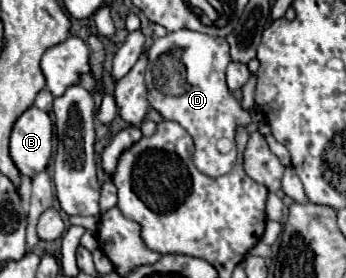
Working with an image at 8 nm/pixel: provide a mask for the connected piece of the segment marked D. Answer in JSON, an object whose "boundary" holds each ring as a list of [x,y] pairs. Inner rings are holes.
{"boundary":[[[189,29],[173,31],[167,33],[161,39],[155,39],[153,45],[149,47],[149,65],[145,73],[147,89],[149,89],[149,103],[155,111],[159,111],[165,119],[181,123],[187,133],[195,141],[195,155],[193,163],[195,167],[209,175],[209,177],[219,177],[231,171],[235,165],[237,149],[235,149],[235,129],[239,125],[247,125],[251,121],[249,113],[241,109],[239,101],[231,95],[225,83],[225,69],[229,65],[229,47],[225,47],[225,39],[221,37],[211,37],[205,33],[195,33]]]}

